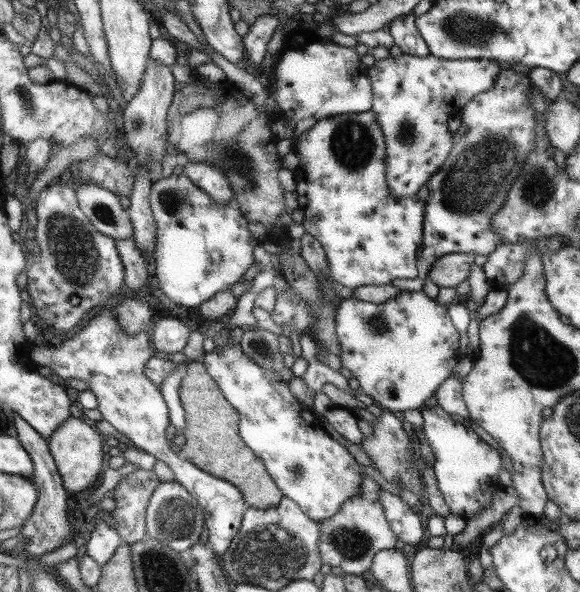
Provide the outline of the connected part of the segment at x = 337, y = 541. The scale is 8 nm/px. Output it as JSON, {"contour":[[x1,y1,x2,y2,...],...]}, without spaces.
{"contour":[[379,487,375,491,365,491,345,501,340,511,329,520,319,522,321,526,320,556,325,565,341,567,343,575,361,575,372,567,377,553,393,549,397,543,396,533,385,516,385,509,379,501]]}

